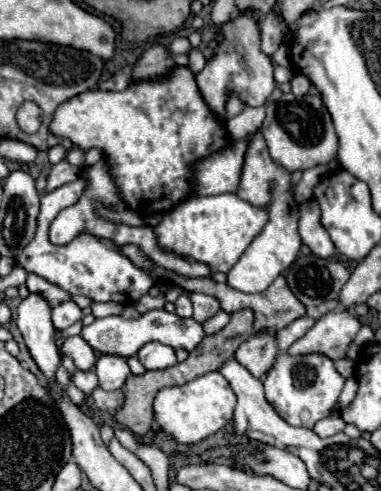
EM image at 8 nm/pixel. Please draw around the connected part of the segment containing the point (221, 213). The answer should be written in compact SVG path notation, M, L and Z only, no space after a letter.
M222 193L212 197L190 197L168 211L158 225L154 225L160 247L178 255L190 257L208 265L212 271L228 273L240 259L244 249L260 235L268 223L268 207L252 207L238 199L234 193Z

